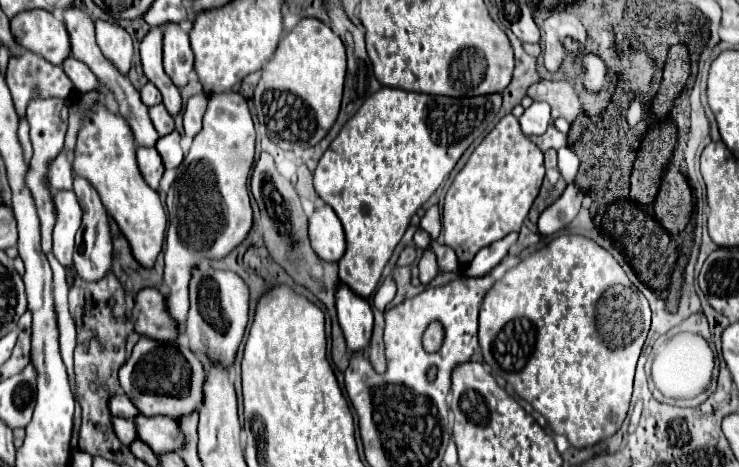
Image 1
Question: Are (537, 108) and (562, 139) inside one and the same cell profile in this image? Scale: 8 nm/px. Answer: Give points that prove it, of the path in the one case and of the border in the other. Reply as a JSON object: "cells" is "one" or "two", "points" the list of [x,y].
{"cells":"two","points":[[528,136],[534,137],[544,134],[544,132],[547,132],[547,129],[549,128],[549,123],[552,122]]}

